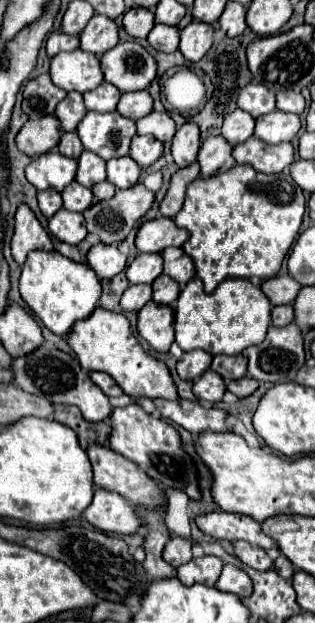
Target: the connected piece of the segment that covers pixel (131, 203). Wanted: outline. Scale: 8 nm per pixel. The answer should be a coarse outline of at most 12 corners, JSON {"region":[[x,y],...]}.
{"region":[[142,183],[84,211],[88,233],[120,243],[150,211]]}

